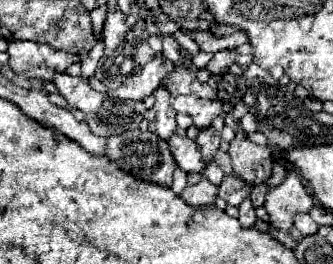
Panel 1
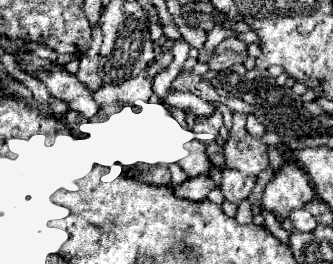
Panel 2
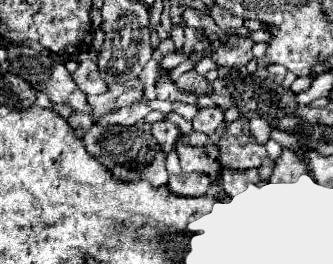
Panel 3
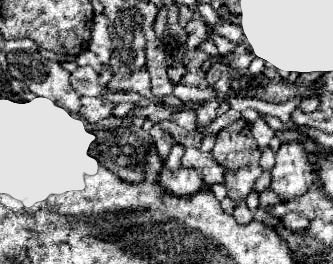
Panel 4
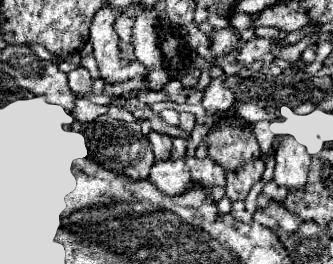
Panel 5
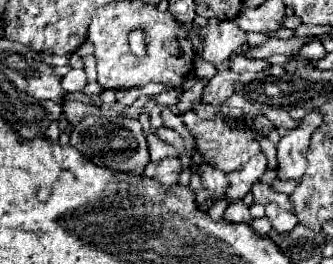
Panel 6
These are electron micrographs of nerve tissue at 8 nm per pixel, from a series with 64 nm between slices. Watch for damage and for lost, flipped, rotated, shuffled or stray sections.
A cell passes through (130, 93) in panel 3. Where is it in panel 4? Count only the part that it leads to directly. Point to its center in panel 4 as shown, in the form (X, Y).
(95, 109)

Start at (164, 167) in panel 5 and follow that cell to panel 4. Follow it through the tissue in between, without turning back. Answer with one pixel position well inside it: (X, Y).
(185, 182)

